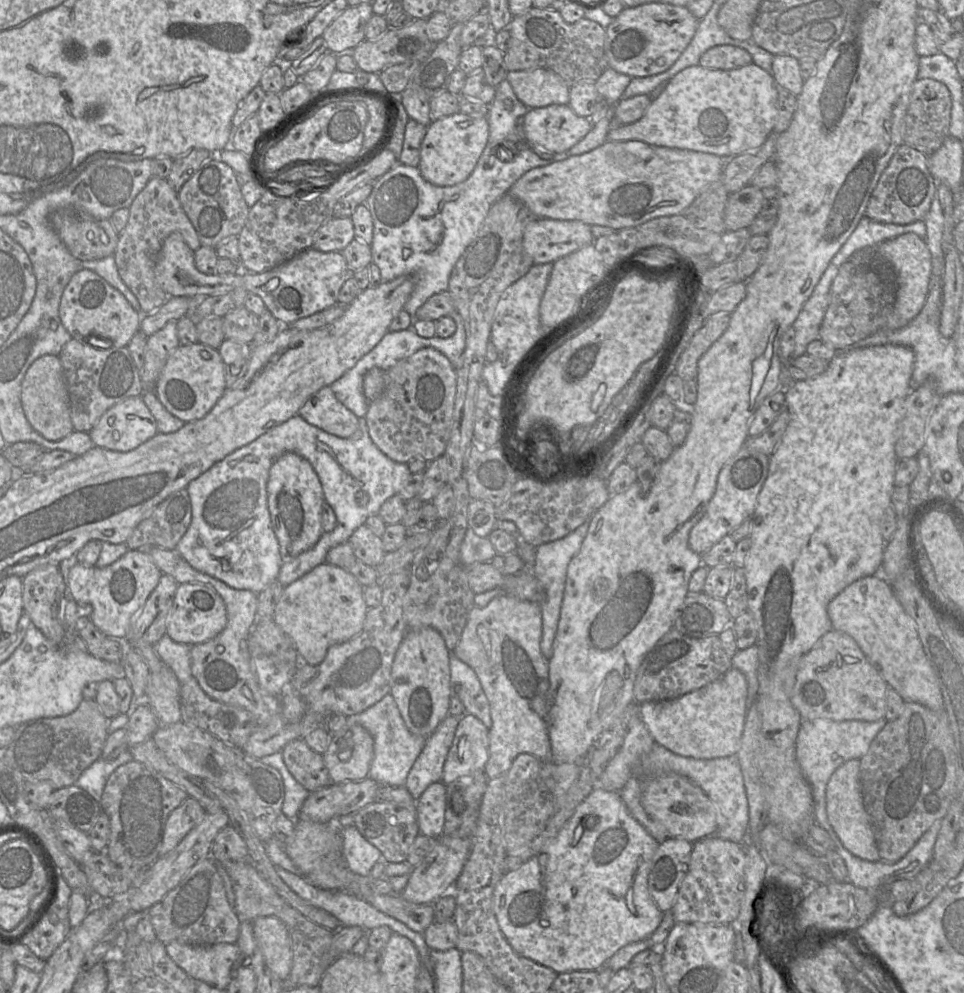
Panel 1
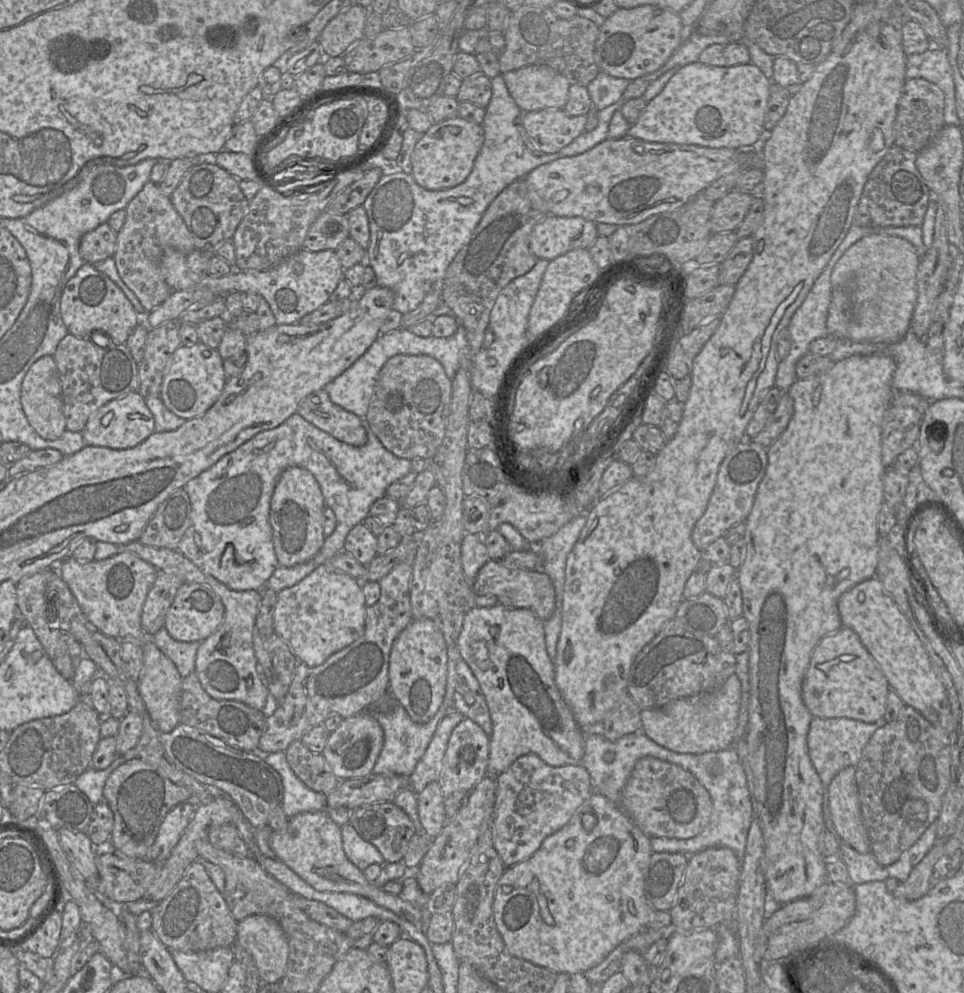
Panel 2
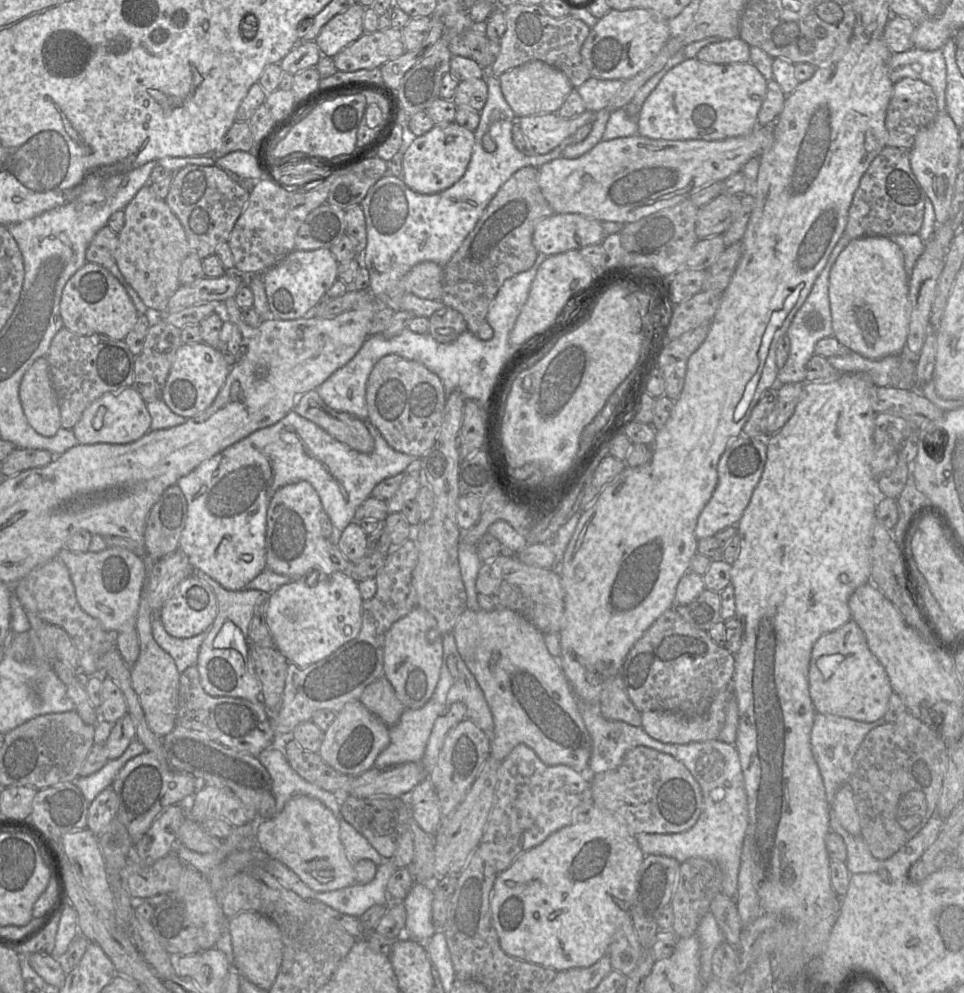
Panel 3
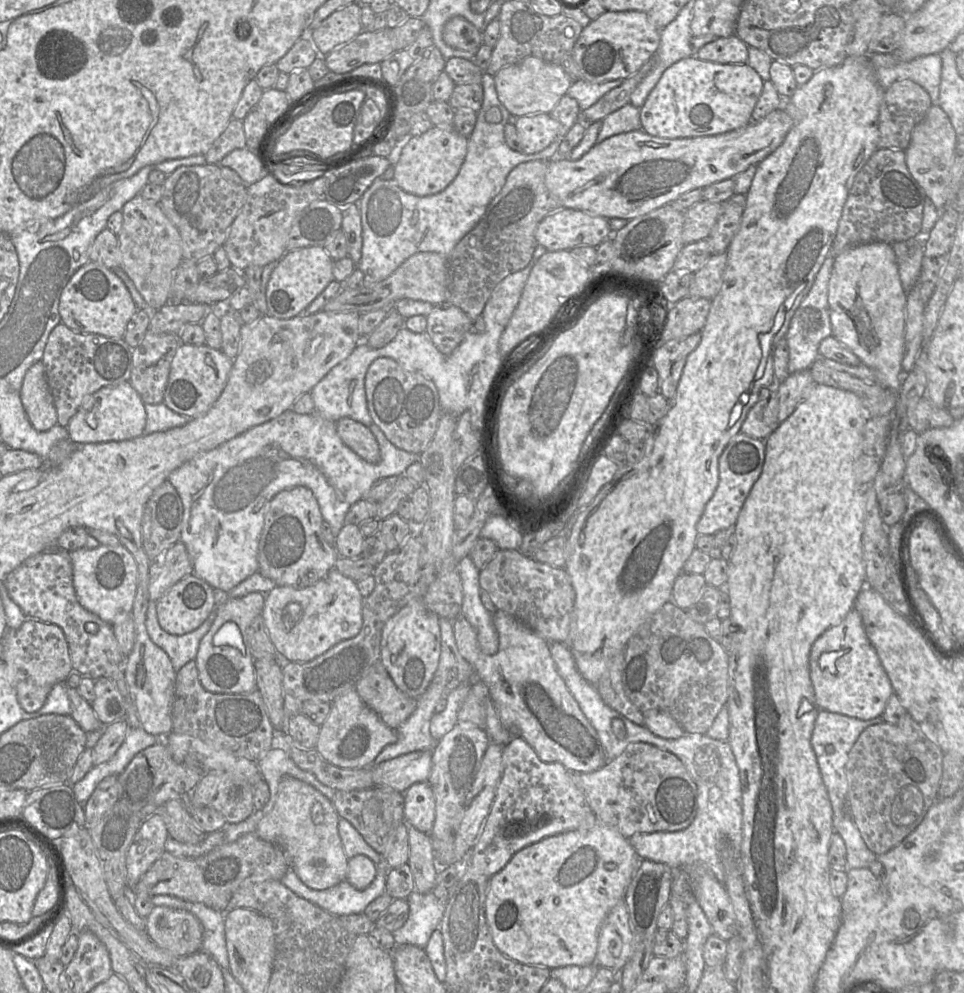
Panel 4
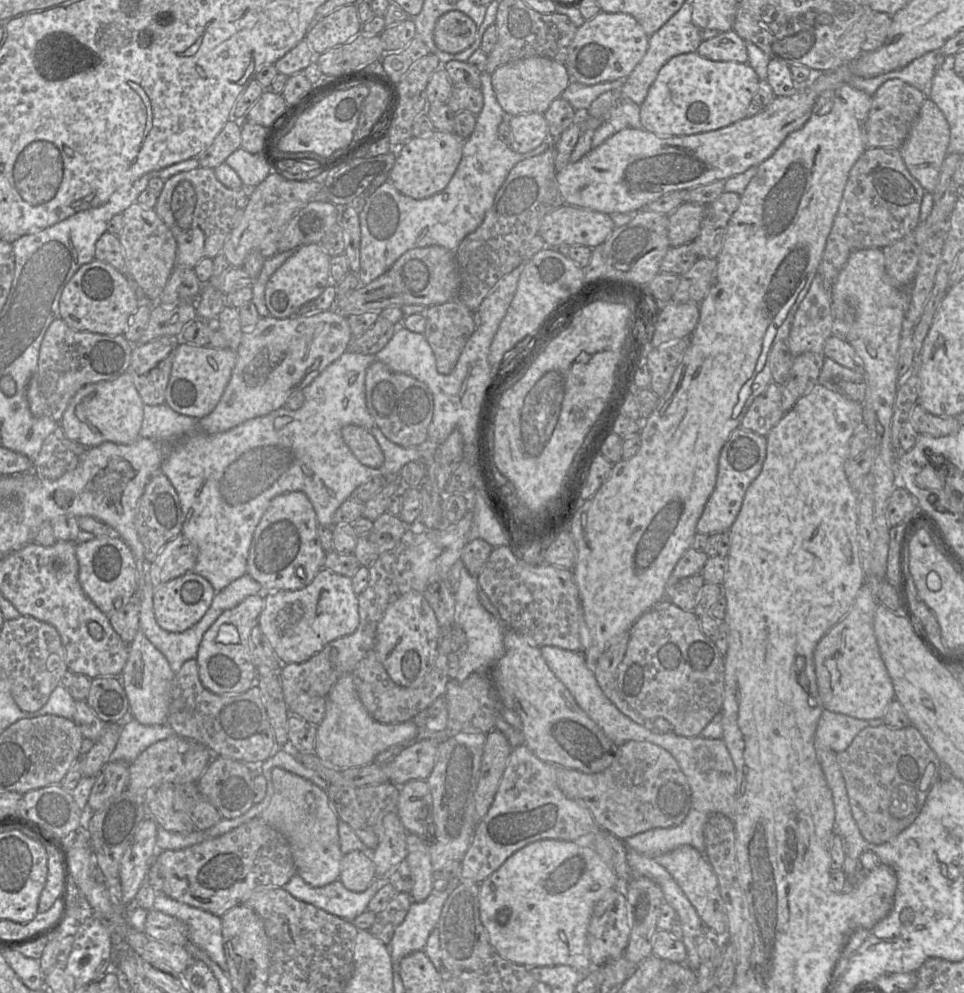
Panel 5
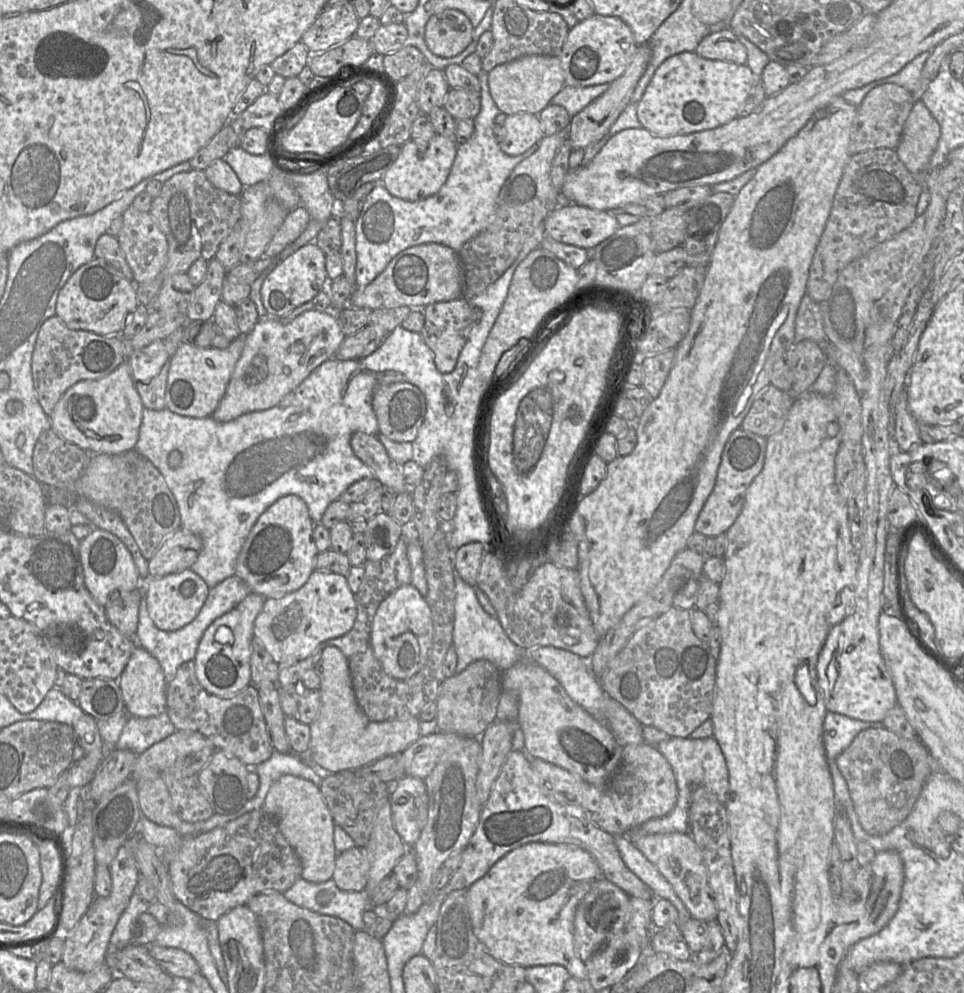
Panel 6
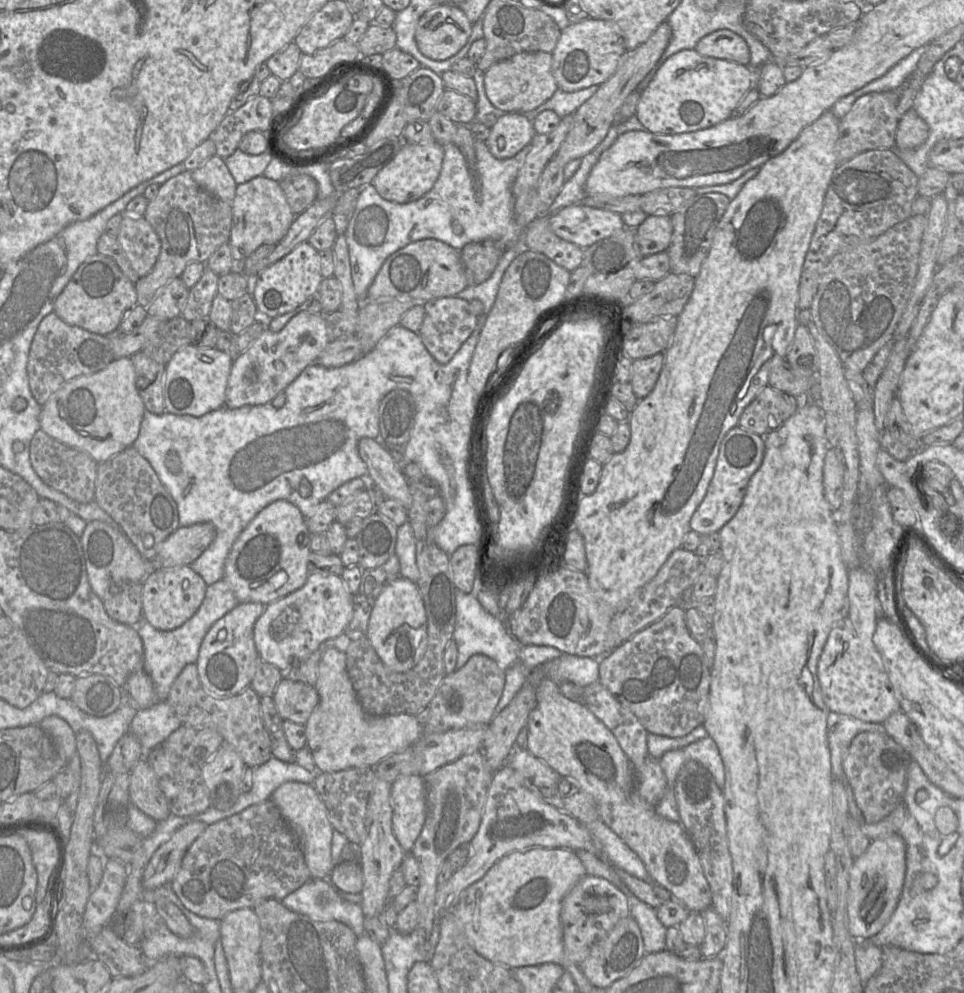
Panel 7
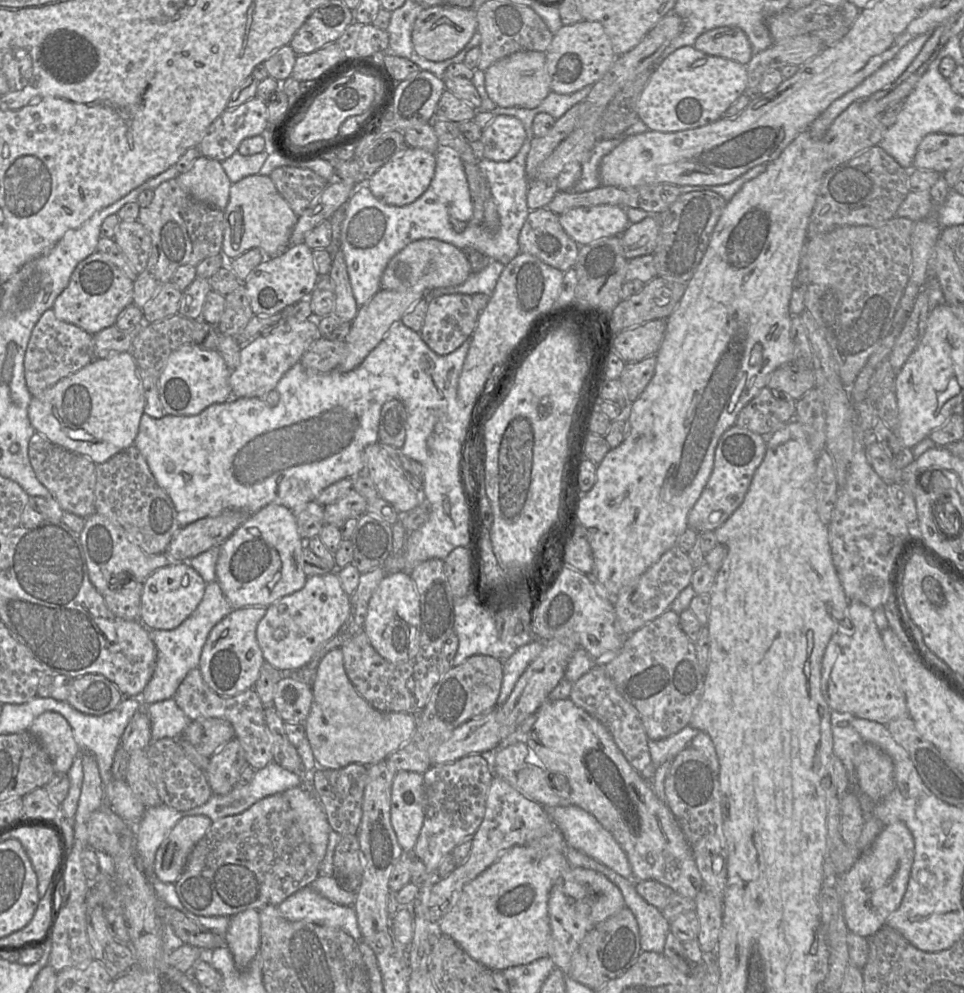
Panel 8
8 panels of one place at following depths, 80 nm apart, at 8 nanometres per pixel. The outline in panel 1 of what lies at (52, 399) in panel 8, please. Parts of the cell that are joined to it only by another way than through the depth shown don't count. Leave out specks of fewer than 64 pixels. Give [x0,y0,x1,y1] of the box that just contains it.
[88,396,158,452]

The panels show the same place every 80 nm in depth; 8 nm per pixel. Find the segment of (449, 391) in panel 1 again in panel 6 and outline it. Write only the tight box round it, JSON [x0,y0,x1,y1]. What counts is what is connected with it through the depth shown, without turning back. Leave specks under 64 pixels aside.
[372,382,426,442]

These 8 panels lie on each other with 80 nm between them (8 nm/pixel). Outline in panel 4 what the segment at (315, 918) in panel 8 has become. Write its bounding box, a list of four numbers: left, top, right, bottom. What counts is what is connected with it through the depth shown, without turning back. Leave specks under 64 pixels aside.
[280,866,388,916]

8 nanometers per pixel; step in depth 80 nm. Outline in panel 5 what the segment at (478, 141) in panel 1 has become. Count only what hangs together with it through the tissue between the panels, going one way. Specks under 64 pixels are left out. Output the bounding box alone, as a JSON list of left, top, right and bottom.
[389,130,462,199]

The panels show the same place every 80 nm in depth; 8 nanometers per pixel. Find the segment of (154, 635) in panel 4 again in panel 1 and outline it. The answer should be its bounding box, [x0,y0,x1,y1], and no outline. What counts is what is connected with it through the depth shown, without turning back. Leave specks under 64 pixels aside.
[153,633,192,684]

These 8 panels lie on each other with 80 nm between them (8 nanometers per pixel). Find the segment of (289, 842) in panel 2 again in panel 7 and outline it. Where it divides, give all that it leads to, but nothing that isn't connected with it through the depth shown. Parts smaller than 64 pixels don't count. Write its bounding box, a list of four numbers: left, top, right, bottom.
[270,781,334,879]

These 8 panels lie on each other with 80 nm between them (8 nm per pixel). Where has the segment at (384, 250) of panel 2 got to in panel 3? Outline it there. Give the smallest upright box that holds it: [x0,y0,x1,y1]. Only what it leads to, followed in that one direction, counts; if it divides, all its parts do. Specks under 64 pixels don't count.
[359,71,626,311]

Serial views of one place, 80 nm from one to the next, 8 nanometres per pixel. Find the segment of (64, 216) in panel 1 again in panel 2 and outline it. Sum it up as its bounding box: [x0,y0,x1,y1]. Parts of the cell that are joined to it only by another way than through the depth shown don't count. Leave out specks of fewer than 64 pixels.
[79,222,117,263]

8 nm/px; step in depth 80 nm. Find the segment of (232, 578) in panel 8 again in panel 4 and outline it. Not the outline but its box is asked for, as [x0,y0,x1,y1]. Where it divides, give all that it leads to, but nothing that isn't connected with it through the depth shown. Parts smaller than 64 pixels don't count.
[258,486,339,588]

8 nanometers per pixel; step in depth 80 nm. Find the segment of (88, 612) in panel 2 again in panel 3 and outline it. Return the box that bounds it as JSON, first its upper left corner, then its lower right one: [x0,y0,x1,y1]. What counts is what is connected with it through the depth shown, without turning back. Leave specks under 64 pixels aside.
[57,547,149,633]

